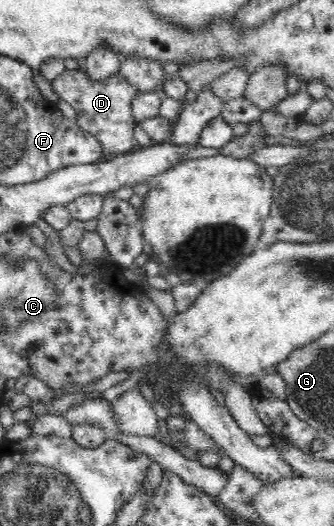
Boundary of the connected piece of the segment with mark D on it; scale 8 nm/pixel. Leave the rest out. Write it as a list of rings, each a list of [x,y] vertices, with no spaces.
[[[80,61],[78,69],[73,72],[66,71],[57,77],[52,82],[52,88],[59,99],[73,106],[79,127],[92,133],[103,144],[105,158],[127,154],[138,148],[134,136],[137,121],[132,114],[132,101],[138,91],[127,84],[121,74],[117,73],[108,81],[95,83],[85,74],[85,65]]]

